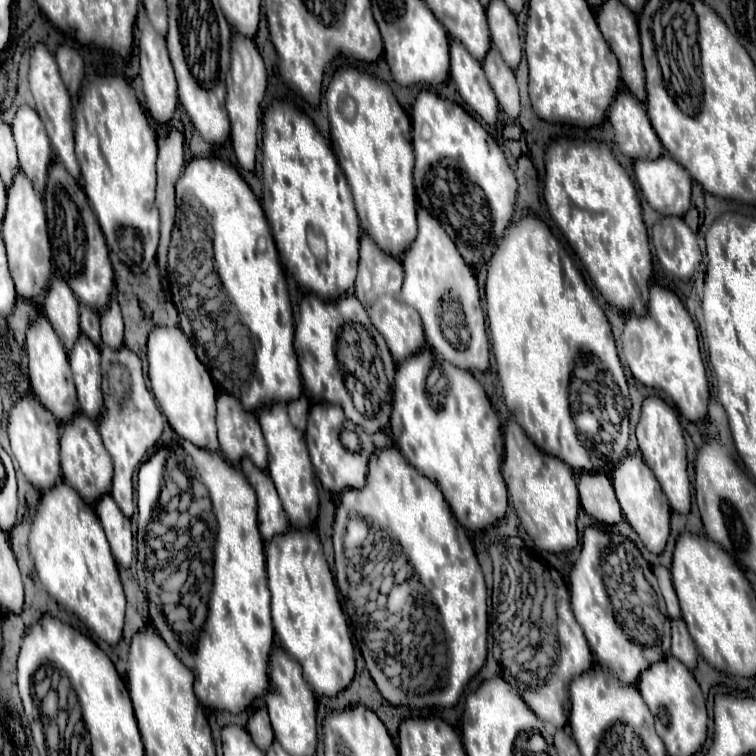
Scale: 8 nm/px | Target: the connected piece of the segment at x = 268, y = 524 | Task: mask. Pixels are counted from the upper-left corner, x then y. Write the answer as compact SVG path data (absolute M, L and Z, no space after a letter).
M242 458L242 472L256 490L258 496L258 526L262 538L268 542L272 536L286 532L290 522L282 508L280 496L276 492L276 486L272 484L272 478L268 472L256 468L250 458Z

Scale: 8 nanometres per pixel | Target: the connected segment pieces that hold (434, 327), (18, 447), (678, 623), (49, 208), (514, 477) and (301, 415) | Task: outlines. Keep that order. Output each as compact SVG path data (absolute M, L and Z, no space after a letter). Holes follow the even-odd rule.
M422 206L418 208L418 236L404 254L402 266L404 266L404 292L402 292L404 302L418 310L424 332L426 332L426 342L430 344L432 351L442 360L448 360L450 364L454 364L458 368L480 370L480 372L488 370L490 340L486 334L486 318L484 318L484 310L480 304L476 276L474 276L472 268L466 264L466 260L462 258L454 240L446 234L446 230L440 226L440 222ZM446 296L460 300L460 306L462 306L462 312L466 318L466 328L470 332L470 342L466 348L456 348L440 330L436 302Z
M34 394L22 396L10 408L8 434L10 434L12 454L14 454L20 470L22 470L22 474L34 484L36 490L48 490L60 478L58 430L60 430L60 422L54 418L54 414Z
M676 618L672 620L672 654L684 662L690 670L696 668L696 658L698 658L698 652L696 652L696 646L694 646L694 640L684 624L682 618Z
M54 162L50 166L48 184L44 190L44 204L48 216L48 230L52 236L52 258L58 274L70 284L80 304L86 304L94 310L102 310L104 304L108 304L110 300L110 290L114 284L106 238L88 204L88 198L84 196L84 190L60 162Z
M514 416L508 418L504 430L504 472L508 476L508 490L512 504L522 518L524 530L530 534L534 544L548 552L566 552L576 548L578 530L576 516L580 510L580 498L576 488L574 470L560 458L544 454L538 446L526 436L522 426Z
M306 396L298 398L298 400L292 400L288 402L288 414L290 414L290 420L296 428L300 430L306 430L306 420L308 420L308 410L310 410L310 402Z

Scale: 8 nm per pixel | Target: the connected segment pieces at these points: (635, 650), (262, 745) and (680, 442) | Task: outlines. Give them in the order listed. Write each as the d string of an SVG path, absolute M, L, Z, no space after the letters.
M586 528L583 532L580 556L570 570L572 610L574 610L578 624L582 626L582 630L586 634L586 640L590 644L590 650L594 654L596 662L612 668L612 672L616 672L620 682L634 684L638 680L640 672L644 672L644 668L648 668L656 660L662 660L670 652L670 620L662 618L662 616L654 618L654 646L644 646L638 640L630 640L624 634L624 630L620 628L620 624L614 618L610 598L604 592L604 584L600 584L600 572L596 572L596 564L592 564L592 548L596 548L596 544L600 544L600 536L606 536L606 532L600 532L598 528Z
M258 710L254 712L250 718L248 718L248 732L254 740L254 744L260 748L260 750L266 750L268 744L272 744L274 740L274 730L272 730L272 724L270 724L270 718L268 718L268 712L266 710Z
M648 396L642 404L642 416L636 426L636 438L640 452L646 460L646 464L656 474L660 486L664 488L664 494L668 496L668 502L672 504L672 510L680 514L690 512L690 478L688 478L688 462L686 462L686 444L684 444L684 432L680 426L680 420L672 406L668 406L658 396Z

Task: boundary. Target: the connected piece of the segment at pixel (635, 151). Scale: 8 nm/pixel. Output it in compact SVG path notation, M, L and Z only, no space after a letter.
M622 90L616 94L616 100L610 106L608 118L614 126L616 142L626 156L634 160L636 158L652 160L664 152L662 142L646 114L644 102L634 98L628 90Z

